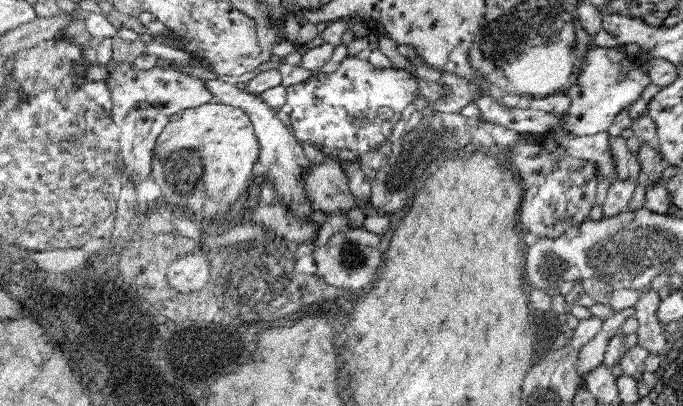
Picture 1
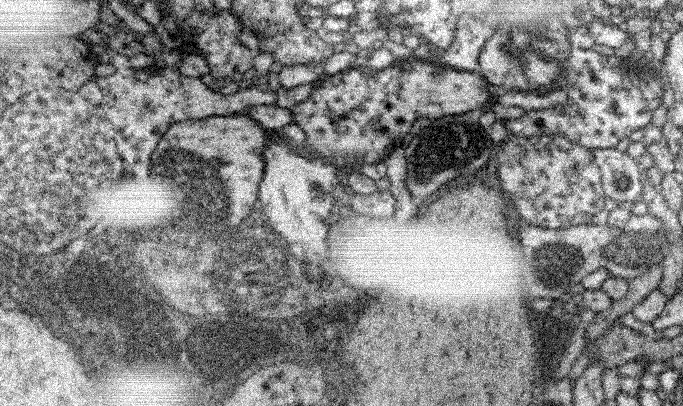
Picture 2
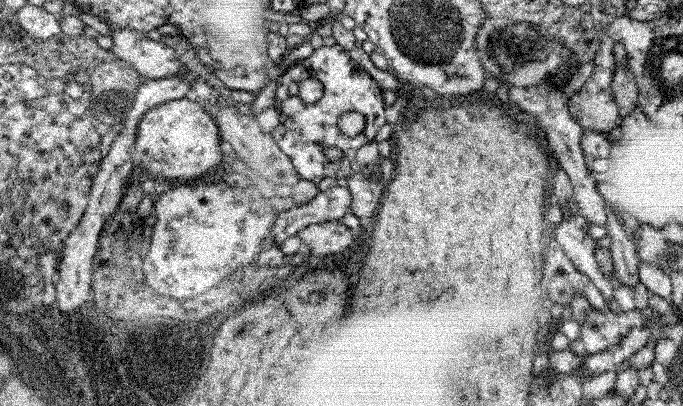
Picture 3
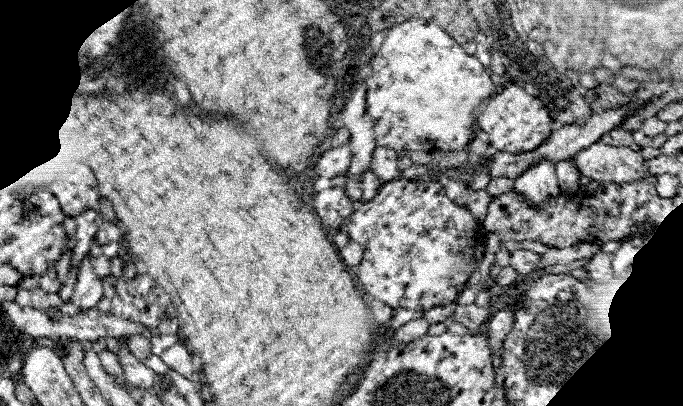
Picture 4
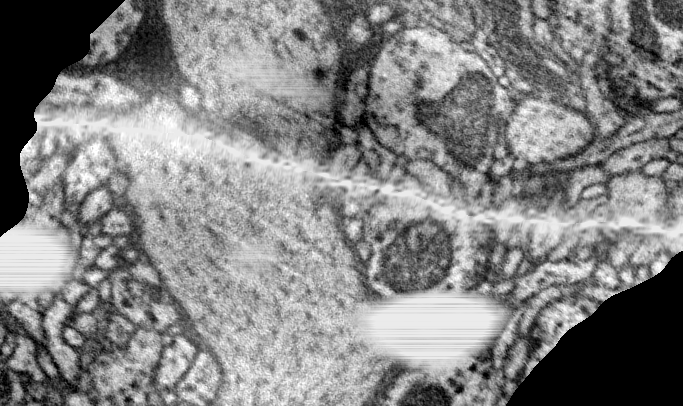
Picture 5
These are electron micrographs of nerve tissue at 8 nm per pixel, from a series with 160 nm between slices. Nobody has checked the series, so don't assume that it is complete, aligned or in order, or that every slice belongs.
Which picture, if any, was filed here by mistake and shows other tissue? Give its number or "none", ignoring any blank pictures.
none

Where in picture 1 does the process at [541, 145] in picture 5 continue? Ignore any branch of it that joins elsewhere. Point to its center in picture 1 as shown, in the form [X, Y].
[209, 149]

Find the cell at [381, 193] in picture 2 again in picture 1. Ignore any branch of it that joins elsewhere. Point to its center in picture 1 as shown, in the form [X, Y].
[330, 187]

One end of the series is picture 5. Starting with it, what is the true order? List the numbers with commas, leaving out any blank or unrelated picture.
5, 4, 3, 1, 2

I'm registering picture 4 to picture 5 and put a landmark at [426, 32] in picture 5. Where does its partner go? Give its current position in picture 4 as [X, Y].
[431, 26]

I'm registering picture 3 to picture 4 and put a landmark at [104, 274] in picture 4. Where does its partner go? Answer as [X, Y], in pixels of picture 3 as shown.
[575, 328]

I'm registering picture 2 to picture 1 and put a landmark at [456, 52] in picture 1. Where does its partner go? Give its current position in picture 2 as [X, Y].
[461, 54]

